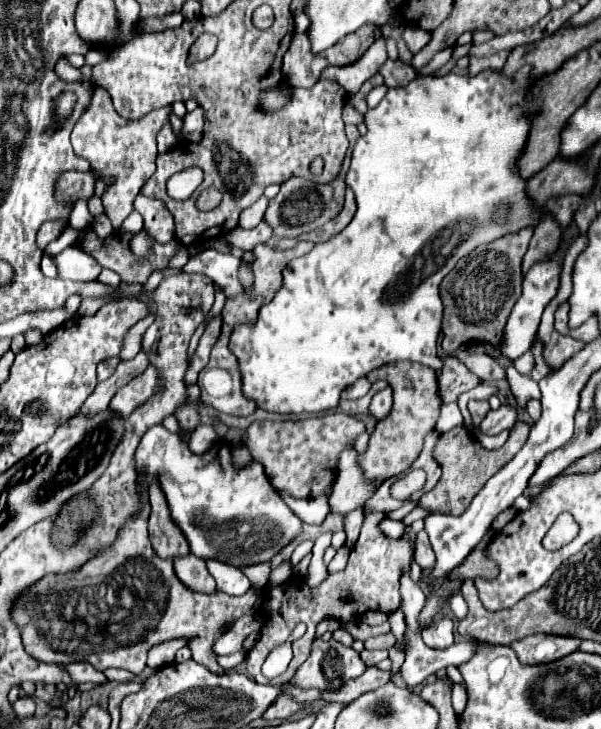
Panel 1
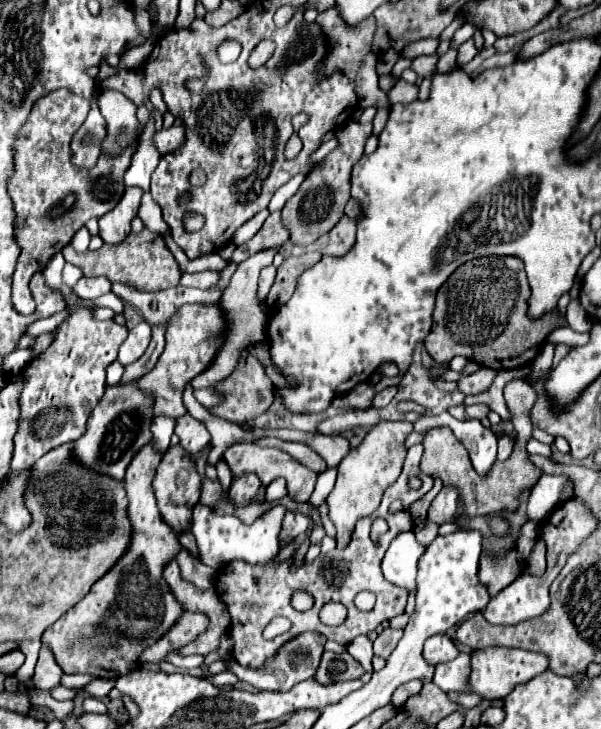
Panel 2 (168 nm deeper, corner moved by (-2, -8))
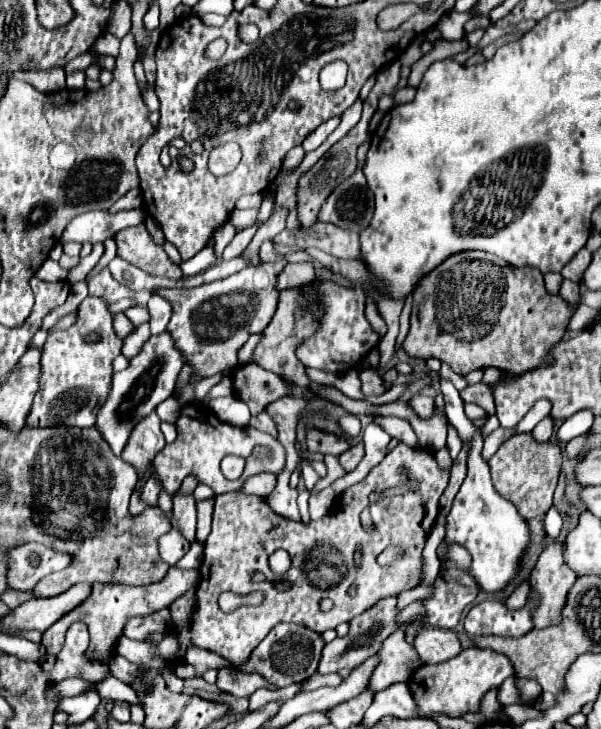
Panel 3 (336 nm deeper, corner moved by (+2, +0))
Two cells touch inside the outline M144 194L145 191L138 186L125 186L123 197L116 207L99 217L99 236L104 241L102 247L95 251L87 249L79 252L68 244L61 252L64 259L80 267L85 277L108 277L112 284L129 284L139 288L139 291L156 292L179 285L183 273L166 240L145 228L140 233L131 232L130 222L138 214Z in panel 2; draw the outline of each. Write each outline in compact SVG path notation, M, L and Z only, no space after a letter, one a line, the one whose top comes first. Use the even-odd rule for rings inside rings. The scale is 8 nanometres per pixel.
M125 186L120 202L99 217L99 236L104 244L120 244L131 233L130 222L138 214L145 191L138 186Z
M145 228L140 233L131 232L120 244L103 244L95 251L87 249L84 252L76 251L68 244L61 253L68 263L80 267L85 277L108 277L112 284L129 284L139 288L139 291L156 292L176 287L183 275L176 258L167 247L166 240Z

